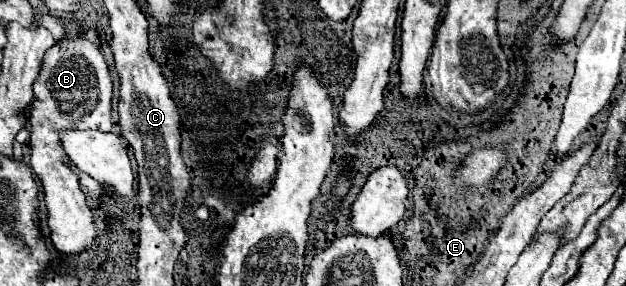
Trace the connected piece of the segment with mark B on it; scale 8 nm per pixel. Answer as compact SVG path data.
M62 19L62 23L68 27L68 39L46 51L42 73L34 83L30 109L30 165L44 185L52 245L62 255L78 255L92 247L96 239L96 225L92 209L88 207L86 195L80 187L80 177L70 169L70 157L62 147L60 131L112 131L112 77L96 43L86 35L80 35L80 25L72 19Z

